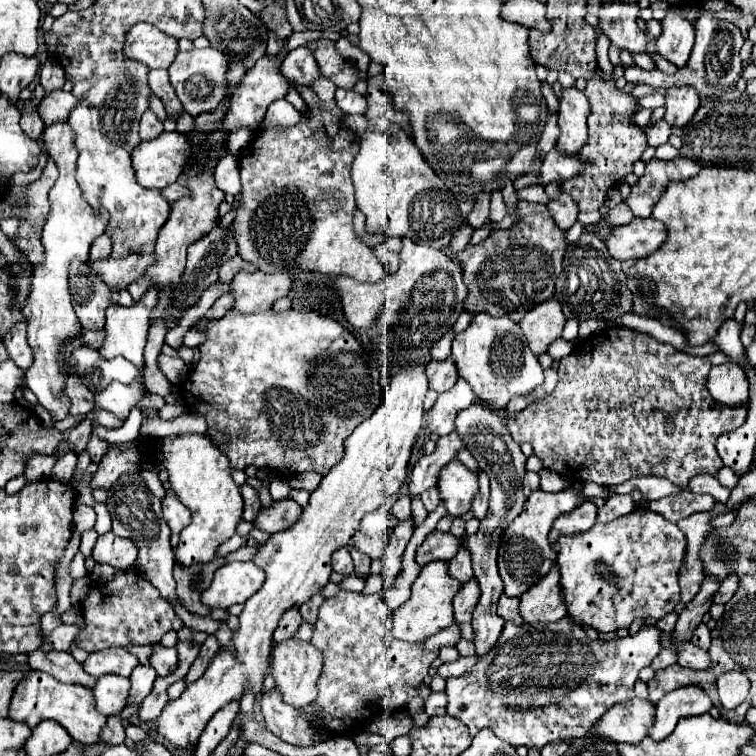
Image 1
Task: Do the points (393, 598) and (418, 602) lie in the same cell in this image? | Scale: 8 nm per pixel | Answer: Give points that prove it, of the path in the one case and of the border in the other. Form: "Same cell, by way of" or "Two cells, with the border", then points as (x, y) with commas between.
Two cells, with the border (422, 566), (419, 577), (411, 585), (411, 595), (408, 601), (404, 602), (404, 605), (401, 605), (394, 612), (392, 636), (403, 640)

